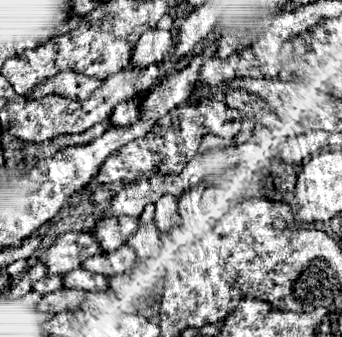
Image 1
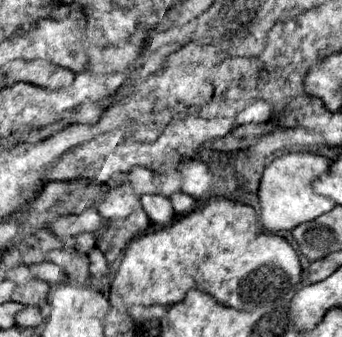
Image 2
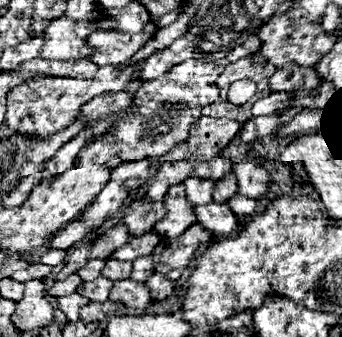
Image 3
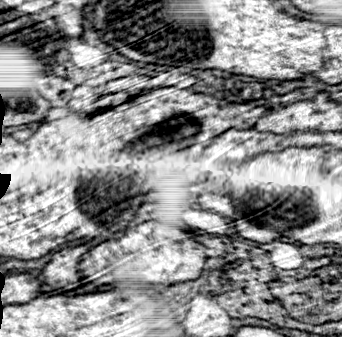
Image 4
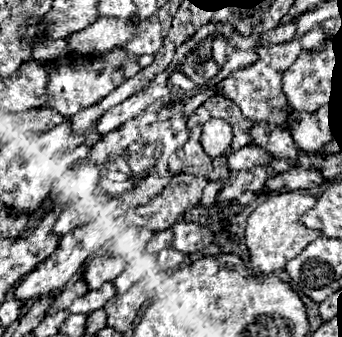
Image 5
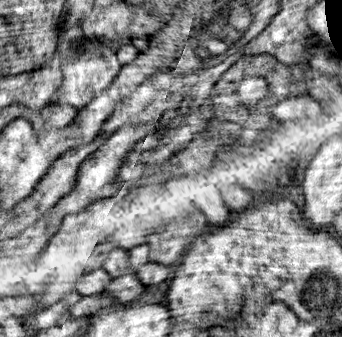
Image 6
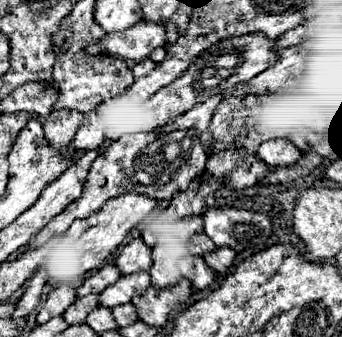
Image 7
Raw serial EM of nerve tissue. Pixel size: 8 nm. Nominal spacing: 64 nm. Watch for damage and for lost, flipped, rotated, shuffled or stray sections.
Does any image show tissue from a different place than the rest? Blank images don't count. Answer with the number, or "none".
4

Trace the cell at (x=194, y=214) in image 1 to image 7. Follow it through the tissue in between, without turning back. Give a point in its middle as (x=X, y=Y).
(x=201, y=245)

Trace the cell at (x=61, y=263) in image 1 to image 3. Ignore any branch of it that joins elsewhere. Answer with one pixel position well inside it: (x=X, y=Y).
(x=103, y=247)

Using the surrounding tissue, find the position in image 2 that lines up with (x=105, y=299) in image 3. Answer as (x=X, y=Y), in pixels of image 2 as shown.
(x=45, y=305)

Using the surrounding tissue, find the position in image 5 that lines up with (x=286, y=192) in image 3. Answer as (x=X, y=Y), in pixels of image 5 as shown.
(x=213, y=250)

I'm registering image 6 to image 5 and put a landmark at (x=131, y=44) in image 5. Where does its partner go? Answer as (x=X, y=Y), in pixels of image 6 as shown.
(x=120, y=25)

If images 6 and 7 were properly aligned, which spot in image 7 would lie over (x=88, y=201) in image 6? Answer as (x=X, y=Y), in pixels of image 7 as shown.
(x=101, y=202)

